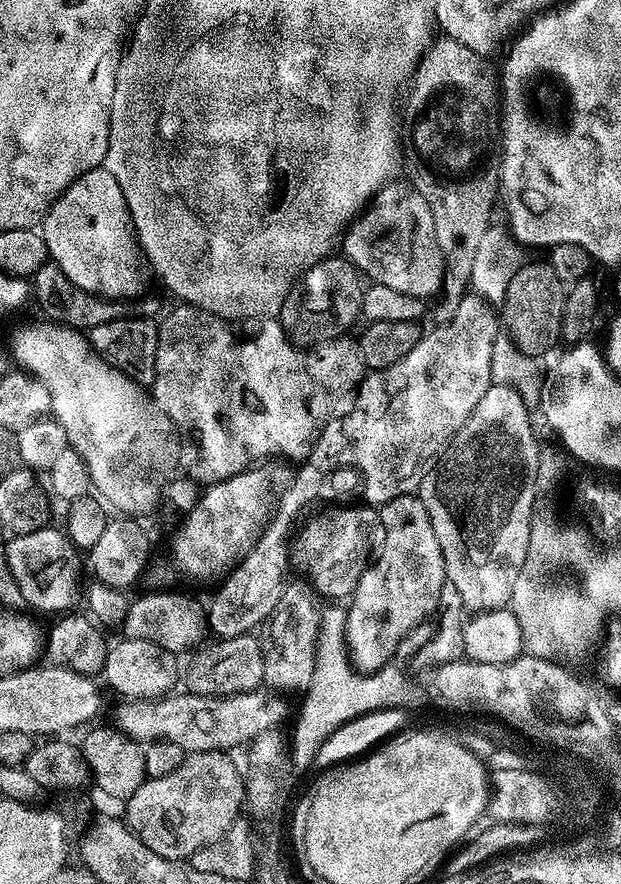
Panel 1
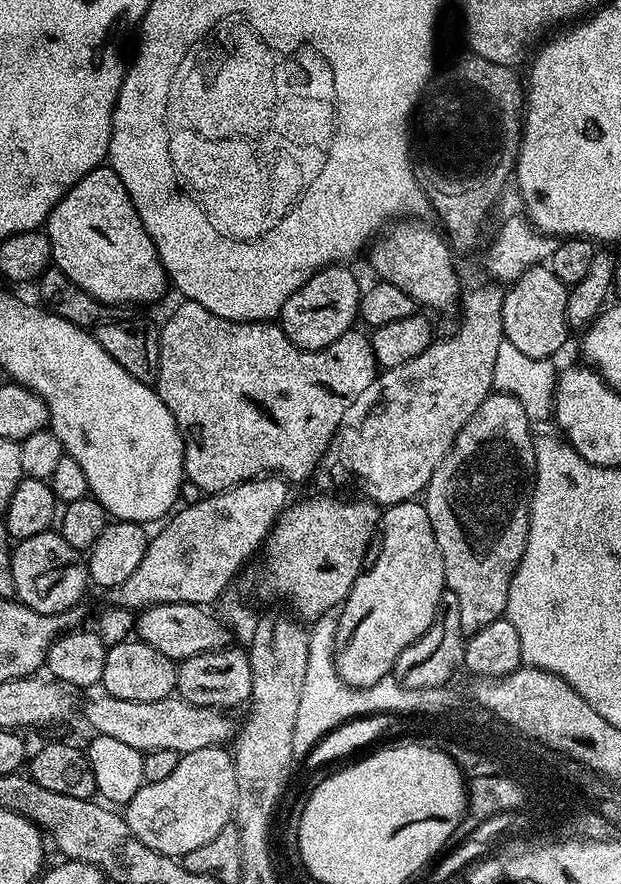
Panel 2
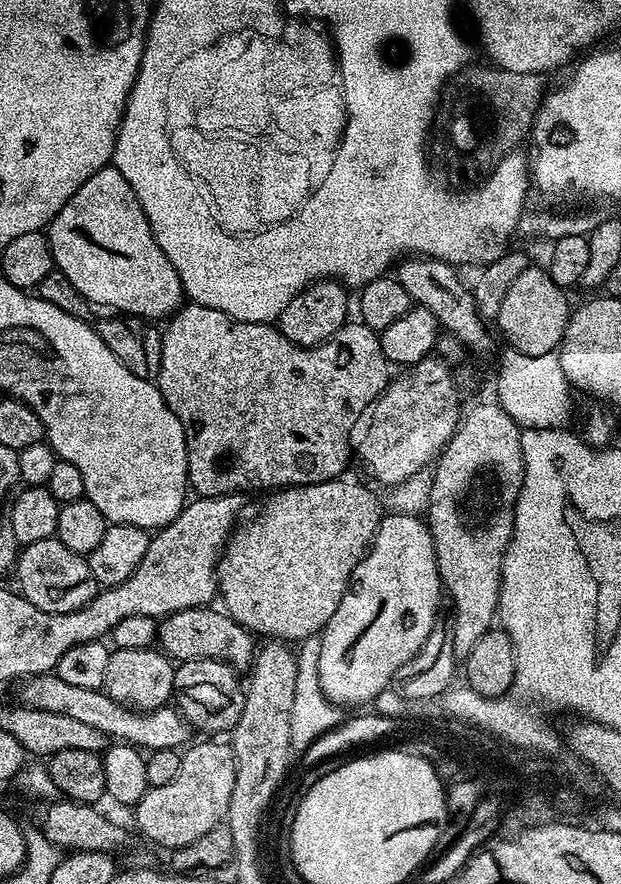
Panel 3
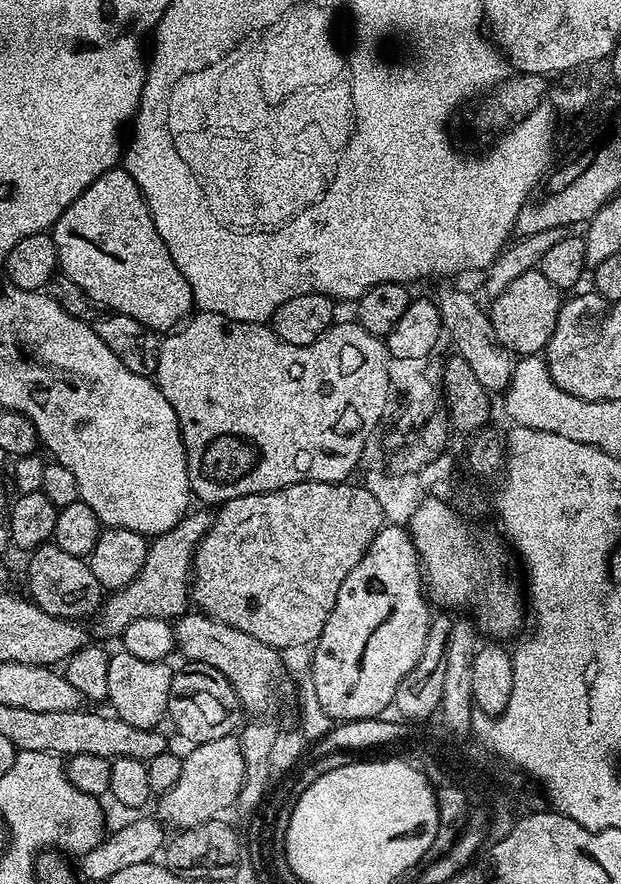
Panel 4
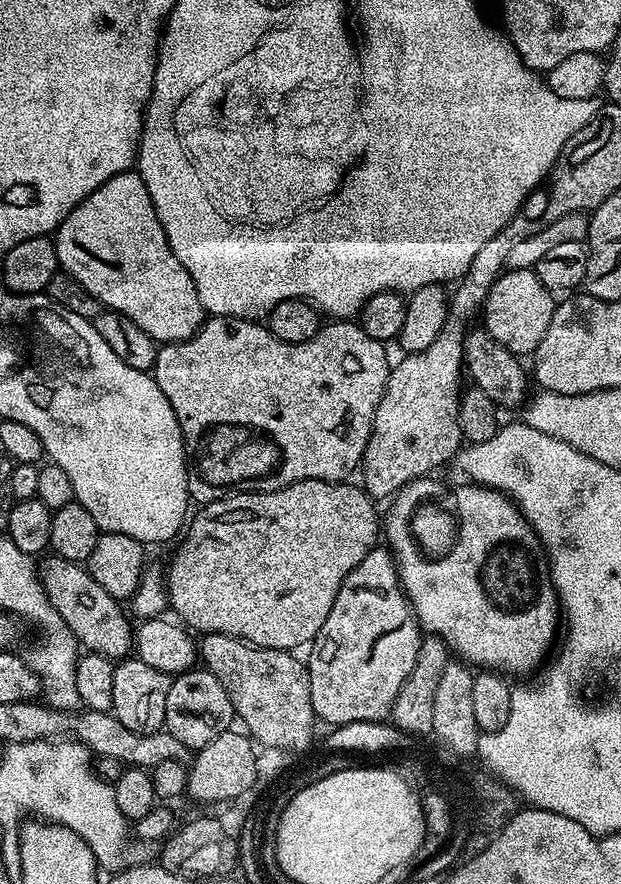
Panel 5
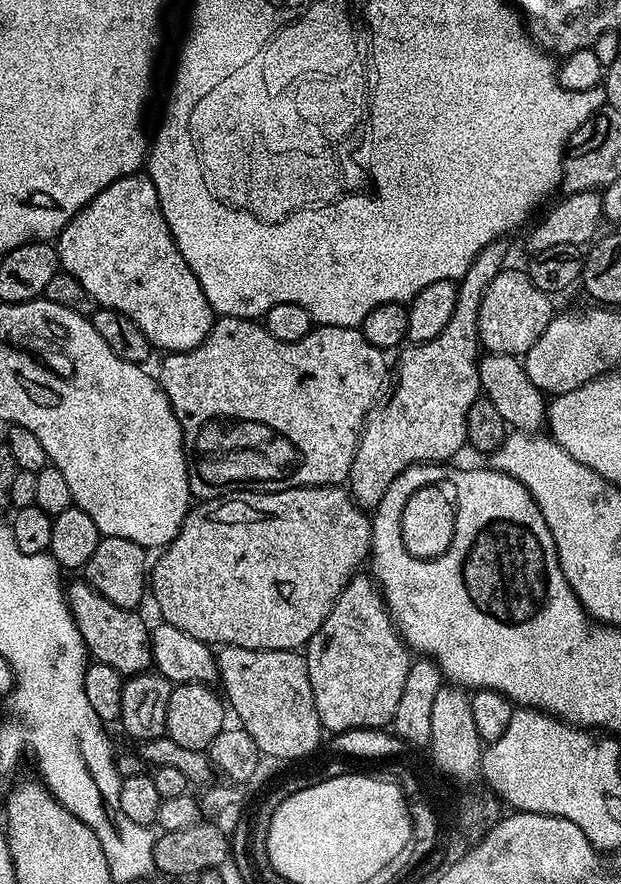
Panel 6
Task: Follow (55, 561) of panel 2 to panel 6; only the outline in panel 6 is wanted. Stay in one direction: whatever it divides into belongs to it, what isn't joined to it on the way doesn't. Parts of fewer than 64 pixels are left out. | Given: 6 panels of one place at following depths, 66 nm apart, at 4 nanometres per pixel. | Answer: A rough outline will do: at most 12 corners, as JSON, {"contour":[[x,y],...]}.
{"contour":[[87,580],[68,609],[95,663],[139,676],[152,662],[150,624]]}

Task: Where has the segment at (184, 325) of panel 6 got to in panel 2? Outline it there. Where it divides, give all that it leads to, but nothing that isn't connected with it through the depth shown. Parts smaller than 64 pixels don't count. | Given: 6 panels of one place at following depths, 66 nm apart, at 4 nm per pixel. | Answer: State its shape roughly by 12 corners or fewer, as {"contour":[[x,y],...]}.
{"contour":[[111,166],[48,215],[55,267],[105,306],[170,281]]}

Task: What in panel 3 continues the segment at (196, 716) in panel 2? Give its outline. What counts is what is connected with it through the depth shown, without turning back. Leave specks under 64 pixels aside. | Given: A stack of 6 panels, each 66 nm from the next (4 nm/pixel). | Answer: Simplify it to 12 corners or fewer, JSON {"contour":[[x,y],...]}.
{"contour":[[30,676],[29,708],[66,714],[141,750],[183,749],[175,707],[135,712],[103,690]]}

